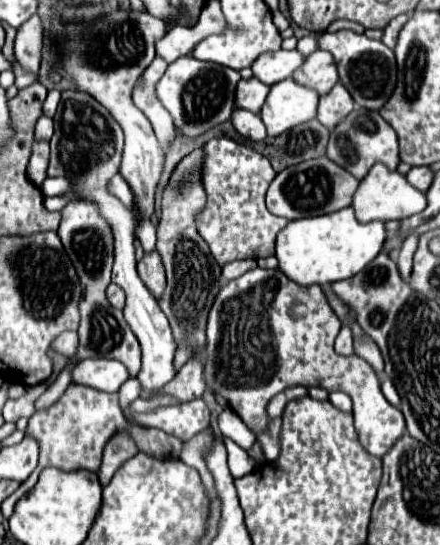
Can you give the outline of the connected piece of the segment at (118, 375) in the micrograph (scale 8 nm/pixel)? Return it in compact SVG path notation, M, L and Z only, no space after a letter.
M86 359L72 369L72 383L86 385L104 393L116 393L130 379L126 365L114 359Z

